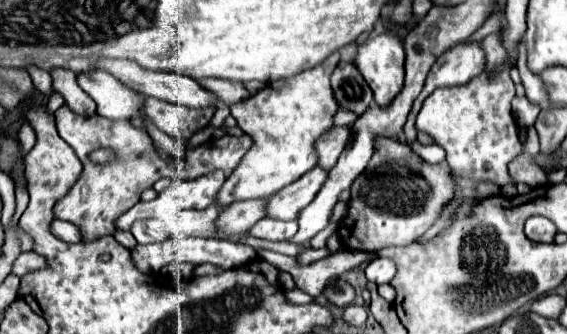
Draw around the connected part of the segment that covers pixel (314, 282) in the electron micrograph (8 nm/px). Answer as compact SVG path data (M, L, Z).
M257 250L257 254L264 258L262 260L277 266L279 270L289 272L293 276L297 288L311 296L319 296L325 288L325 282L329 282L331 278L343 276L345 272L357 268L359 264L371 262L375 258L375 254L369 254L369 252L345 250L345 252L335 252L327 258L311 262L311 264L299 264L291 256L269 252L269 250Z

